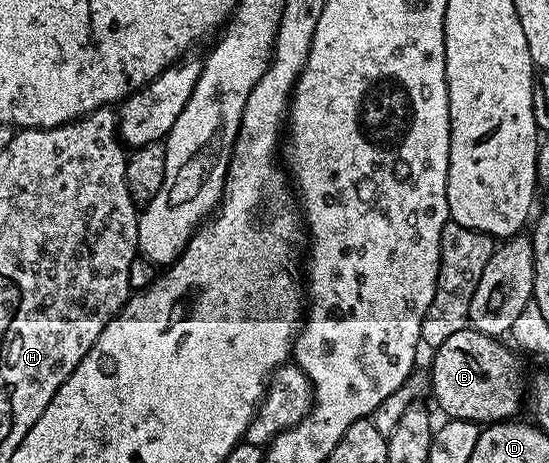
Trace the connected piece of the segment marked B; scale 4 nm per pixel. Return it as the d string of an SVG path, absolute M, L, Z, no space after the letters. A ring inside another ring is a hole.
M468 328L453 332L445 344L434 347L429 390L432 395L435 393L436 404L447 413L448 419L490 424L511 420L518 415L515 413L519 405L525 402L520 355L510 345L502 346L501 343L499 338L491 338L488 334Z

